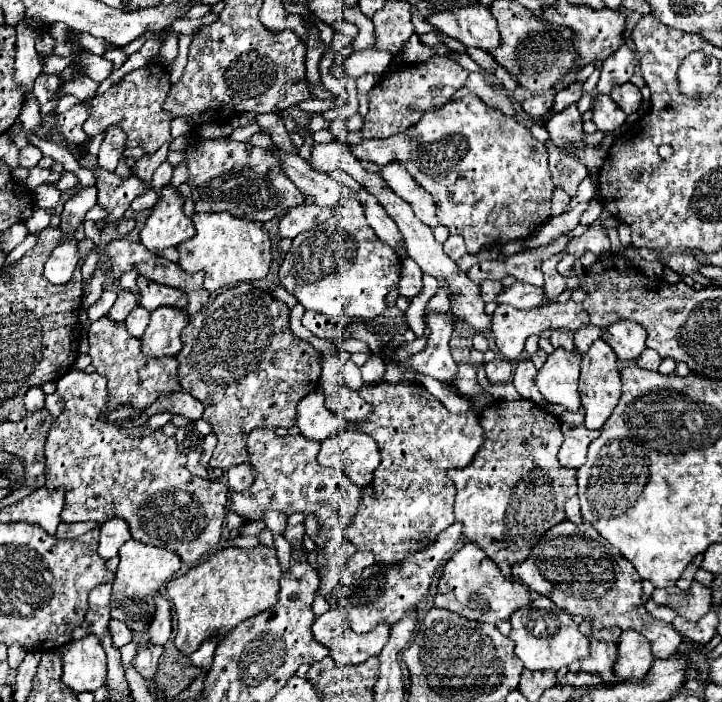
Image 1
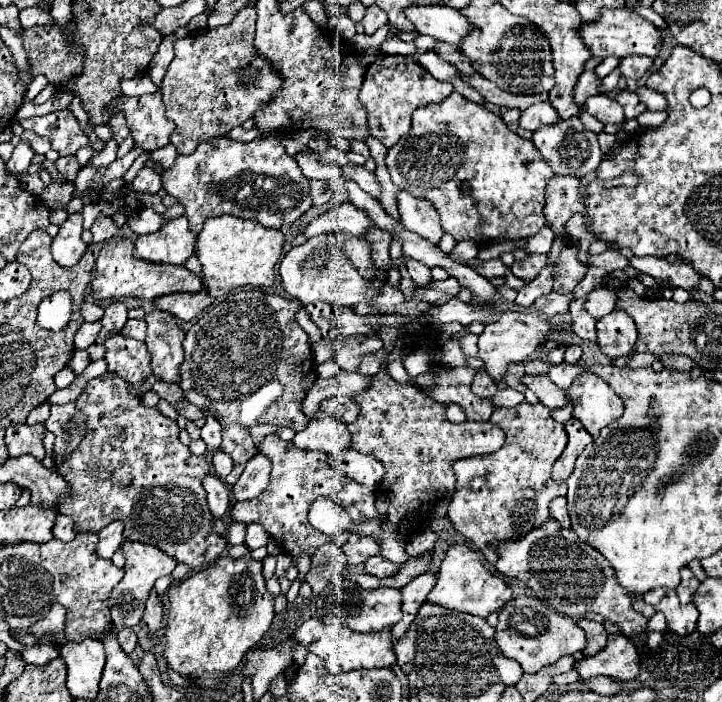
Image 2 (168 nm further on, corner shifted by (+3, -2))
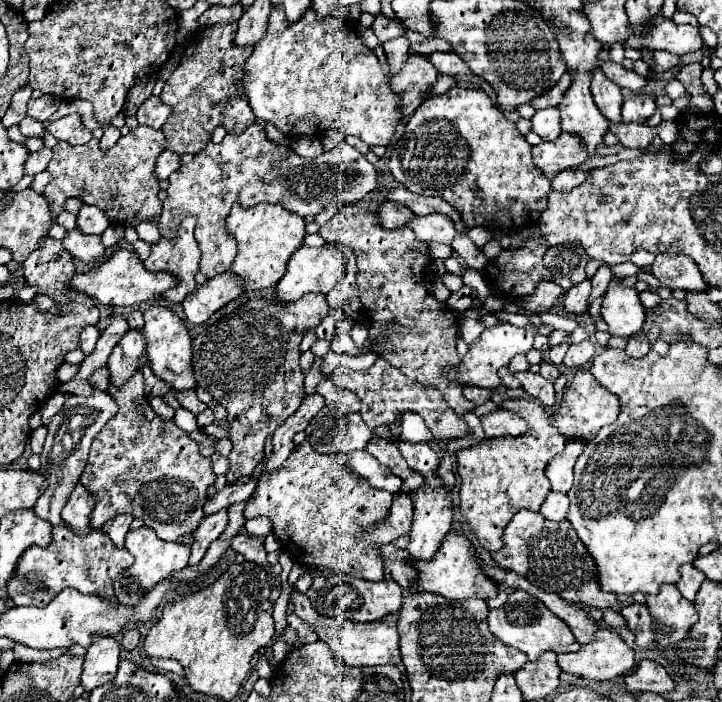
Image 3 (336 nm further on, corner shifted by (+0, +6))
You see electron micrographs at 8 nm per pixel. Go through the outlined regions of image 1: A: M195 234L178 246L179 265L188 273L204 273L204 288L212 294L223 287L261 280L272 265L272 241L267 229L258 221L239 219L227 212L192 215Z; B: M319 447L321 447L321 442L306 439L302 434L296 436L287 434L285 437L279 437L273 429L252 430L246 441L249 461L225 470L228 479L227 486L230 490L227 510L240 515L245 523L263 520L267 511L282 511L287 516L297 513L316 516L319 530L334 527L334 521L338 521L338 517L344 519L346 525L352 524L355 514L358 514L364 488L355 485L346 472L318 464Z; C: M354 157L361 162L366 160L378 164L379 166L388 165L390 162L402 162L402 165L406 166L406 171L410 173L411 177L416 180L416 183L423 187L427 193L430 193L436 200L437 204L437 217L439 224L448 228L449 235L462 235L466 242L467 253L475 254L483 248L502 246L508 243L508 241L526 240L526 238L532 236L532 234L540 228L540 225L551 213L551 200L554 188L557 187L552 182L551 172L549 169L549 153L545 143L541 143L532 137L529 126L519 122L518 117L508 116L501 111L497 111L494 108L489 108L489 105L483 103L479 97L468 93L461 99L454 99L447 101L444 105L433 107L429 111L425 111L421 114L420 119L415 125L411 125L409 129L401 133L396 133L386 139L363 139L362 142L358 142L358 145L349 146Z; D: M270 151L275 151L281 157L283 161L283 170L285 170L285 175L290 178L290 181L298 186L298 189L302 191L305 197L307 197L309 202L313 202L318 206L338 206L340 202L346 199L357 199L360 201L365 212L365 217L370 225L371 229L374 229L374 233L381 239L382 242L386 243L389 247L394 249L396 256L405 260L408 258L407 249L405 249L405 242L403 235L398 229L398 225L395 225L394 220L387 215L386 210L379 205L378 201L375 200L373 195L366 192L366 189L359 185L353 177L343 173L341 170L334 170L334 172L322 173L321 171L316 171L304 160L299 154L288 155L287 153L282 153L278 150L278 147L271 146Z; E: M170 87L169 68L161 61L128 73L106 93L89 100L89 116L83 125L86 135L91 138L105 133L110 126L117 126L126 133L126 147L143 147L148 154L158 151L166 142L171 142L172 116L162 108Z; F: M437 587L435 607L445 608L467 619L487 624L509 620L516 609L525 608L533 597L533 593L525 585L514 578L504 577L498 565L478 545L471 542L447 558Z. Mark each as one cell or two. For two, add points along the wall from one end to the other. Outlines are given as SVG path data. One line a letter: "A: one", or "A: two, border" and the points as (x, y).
A: one
B: two, border (246, 462), (255, 470), (253, 483), (245, 490), (230, 492)
C: one
D: two, border (328, 175), (350, 187), (357, 198)
E: one
F: one

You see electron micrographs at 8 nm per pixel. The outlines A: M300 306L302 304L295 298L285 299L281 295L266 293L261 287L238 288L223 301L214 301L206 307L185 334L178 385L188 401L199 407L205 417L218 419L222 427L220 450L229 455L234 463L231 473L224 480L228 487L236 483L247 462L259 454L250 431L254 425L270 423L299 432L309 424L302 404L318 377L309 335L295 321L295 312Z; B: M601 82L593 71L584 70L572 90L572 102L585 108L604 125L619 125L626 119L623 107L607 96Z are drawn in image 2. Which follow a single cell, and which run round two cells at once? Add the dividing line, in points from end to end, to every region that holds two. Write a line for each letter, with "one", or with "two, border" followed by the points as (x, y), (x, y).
A: one
B: two, border (606, 93), (591, 95), (583, 103), (583, 106)

